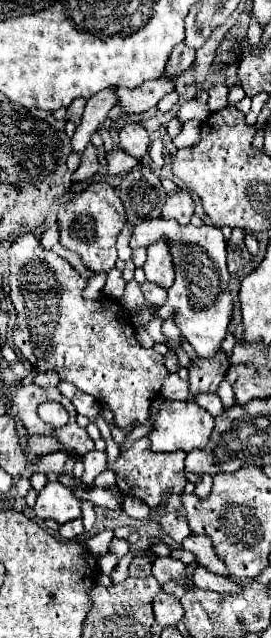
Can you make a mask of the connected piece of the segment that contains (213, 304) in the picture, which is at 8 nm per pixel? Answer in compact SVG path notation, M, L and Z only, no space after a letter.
M155 219L147 223L133 225L133 233L129 239L131 249L137 247L149 247L159 237L169 237L171 249L173 249L173 263L175 263L175 289L169 289L167 301L157 309L137 309L133 315L137 317L137 327L149 321L149 317L161 317L161 319L173 319L177 327L181 329L183 337L191 343L191 347L197 351L199 357L215 357L219 351L227 327L233 317L233 299L229 291L229 271L227 271L227 251L225 251L225 239L221 229L213 225L179 225L177 221L165 221Z

